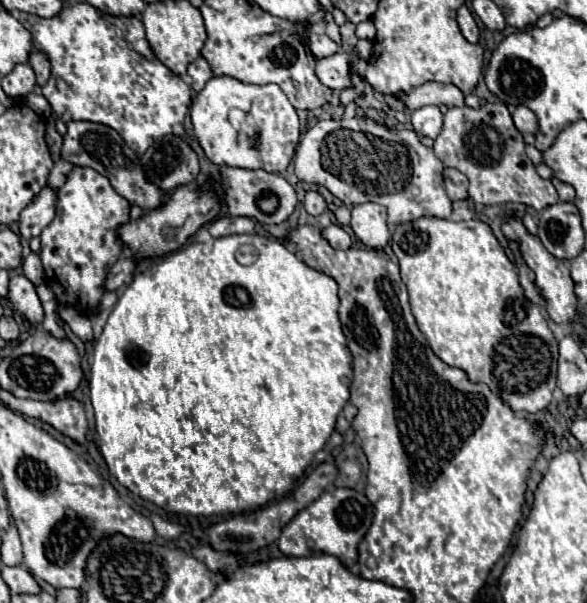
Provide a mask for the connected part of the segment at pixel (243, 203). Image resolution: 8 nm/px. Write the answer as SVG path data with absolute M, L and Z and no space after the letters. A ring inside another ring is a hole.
M224 168L220 172L220 190L230 216L248 216L256 218L260 224L282 224L296 208L294 188L280 176L264 170L242 170L242 168Z

